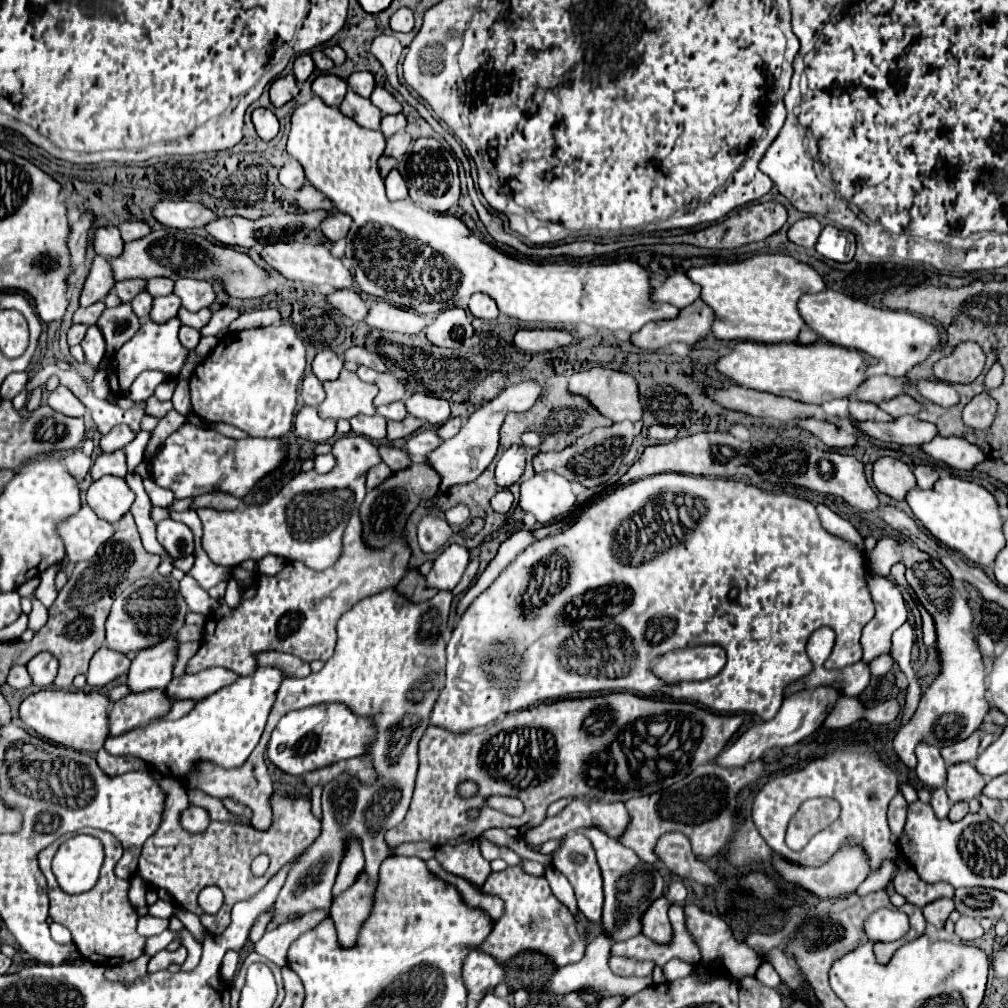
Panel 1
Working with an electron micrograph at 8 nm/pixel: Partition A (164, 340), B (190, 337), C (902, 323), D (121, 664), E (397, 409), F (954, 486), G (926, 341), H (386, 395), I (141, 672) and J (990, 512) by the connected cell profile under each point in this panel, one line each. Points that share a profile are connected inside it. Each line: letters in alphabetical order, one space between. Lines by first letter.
A
B
C G
D
E
F J
H
I

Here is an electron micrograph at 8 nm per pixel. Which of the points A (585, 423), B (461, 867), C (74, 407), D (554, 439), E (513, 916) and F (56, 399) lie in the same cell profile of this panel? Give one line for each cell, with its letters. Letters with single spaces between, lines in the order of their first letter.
A D
B
C F
E

